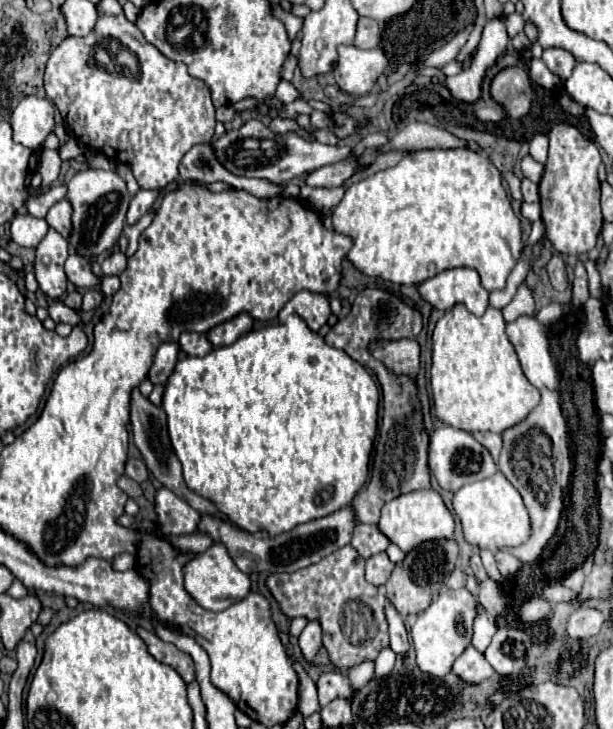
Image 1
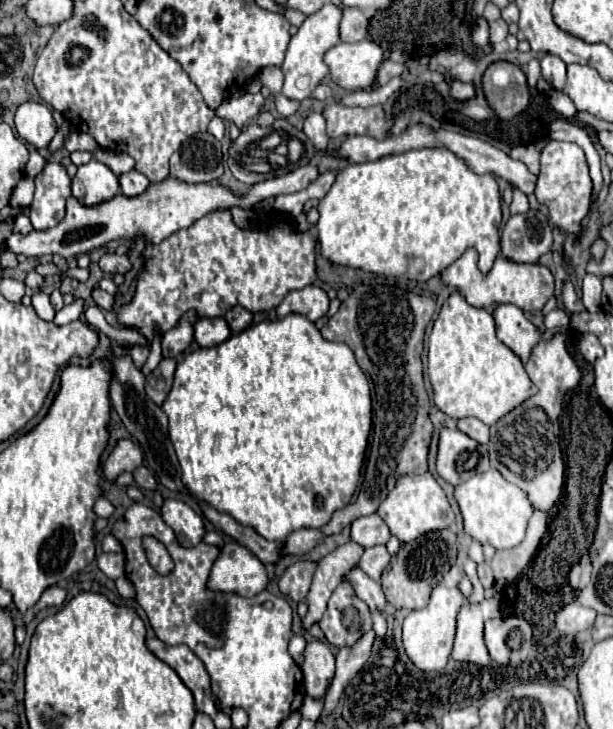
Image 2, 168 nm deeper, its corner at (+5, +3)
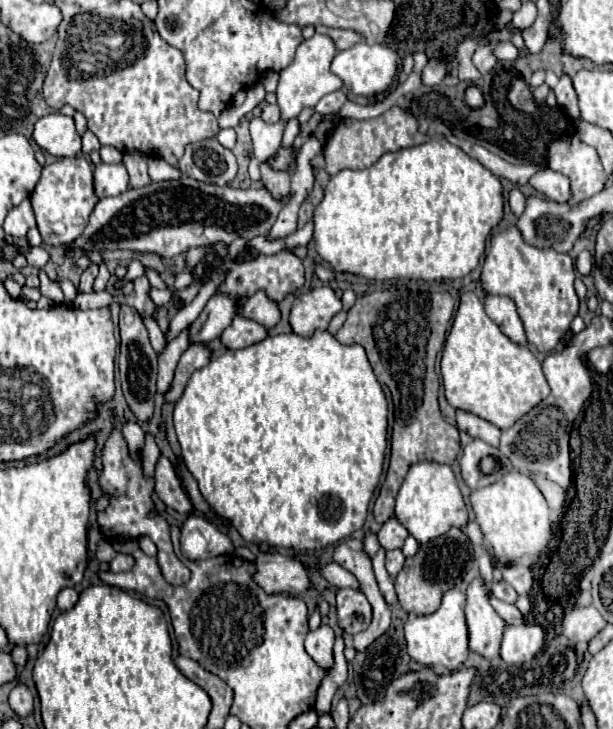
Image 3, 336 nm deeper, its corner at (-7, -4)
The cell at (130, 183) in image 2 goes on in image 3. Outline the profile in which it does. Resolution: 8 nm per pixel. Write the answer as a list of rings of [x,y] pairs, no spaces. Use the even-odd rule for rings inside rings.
[[[126,152],[122,158],[128,174],[130,174],[130,186],[140,188],[144,184],[150,184],[148,176],[148,156],[142,152]]]

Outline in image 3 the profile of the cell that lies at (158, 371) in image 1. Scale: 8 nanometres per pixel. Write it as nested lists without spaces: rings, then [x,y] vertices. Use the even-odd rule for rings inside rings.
[[[216,292],[198,320],[192,322],[190,328],[190,340],[192,342],[212,342],[222,334],[222,330],[232,322],[232,318],[238,314],[236,300],[230,298],[228,294]]]

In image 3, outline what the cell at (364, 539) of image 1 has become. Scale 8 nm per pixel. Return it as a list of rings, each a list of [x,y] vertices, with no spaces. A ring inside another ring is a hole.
[[[390,518],[388,522],[382,524],[382,528],[378,530],[378,540],[380,540],[380,546],[384,546],[386,550],[392,550],[392,548],[402,548],[404,540],[408,536],[408,530],[396,520],[396,518]]]

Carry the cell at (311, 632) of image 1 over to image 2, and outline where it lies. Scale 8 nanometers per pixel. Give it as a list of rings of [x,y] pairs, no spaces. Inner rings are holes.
[[[348,541],[318,563],[318,571],[314,575],[314,581],[308,593],[308,613],[302,619],[302,629],[308,631],[314,623],[320,621],[332,591],[342,581],[344,573],[358,565],[362,551],[364,549],[360,545]]]

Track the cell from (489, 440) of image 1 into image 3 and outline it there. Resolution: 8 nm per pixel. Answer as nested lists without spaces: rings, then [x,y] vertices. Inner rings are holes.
[[[456,410],[456,422],[458,422],[458,430],[464,430],[472,438],[480,438],[492,446],[498,446],[502,430],[498,426],[490,424],[488,420],[482,420],[476,414],[470,414],[464,410]]]

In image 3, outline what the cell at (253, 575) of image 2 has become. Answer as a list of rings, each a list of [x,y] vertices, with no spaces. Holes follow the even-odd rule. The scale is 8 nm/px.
[[[260,552],[256,558],[256,582],[266,592],[282,592],[302,596],[312,588],[308,566],[296,560],[294,554]]]

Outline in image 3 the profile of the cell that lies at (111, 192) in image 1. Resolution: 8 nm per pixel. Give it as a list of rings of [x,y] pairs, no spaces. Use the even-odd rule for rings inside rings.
[[[98,164],[94,168],[94,188],[98,198],[118,196],[128,190],[128,172],[124,164]]]

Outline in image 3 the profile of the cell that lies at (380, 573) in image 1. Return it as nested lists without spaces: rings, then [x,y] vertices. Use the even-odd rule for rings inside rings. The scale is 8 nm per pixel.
[[[400,548],[388,550],[386,552],[386,570],[388,570],[388,574],[394,578],[400,572],[402,566],[404,566],[404,554],[402,554],[402,550]]]

